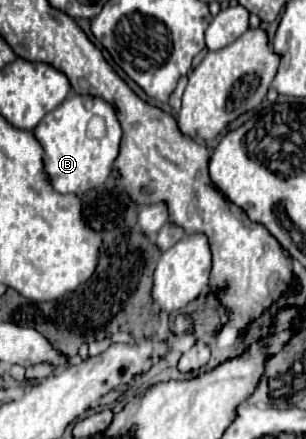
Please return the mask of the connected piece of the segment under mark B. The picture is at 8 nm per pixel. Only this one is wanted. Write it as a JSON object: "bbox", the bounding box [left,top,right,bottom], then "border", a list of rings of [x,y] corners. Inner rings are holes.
{"bbox":[33,94,121,194],"border":[[[71,94],[63,104],[59,104],[55,110],[51,110],[35,128],[33,128],[35,140],[45,150],[45,164],[43,170],[47,172],[49,184],[53,190],[61,194],[83,194],[91,188],[101,186],[111,172],[113,160],[119,154],[119,142],[121,142],[121,126],[117,122],[115,110],[111,104],[107,104],[101,98],[93,96],[81,96]],[[93,116],[101,116],[105,120],[107,132],[101,134],[101,138],[89,138],[87,134],[87,122]]]}

